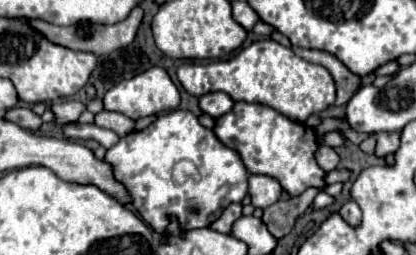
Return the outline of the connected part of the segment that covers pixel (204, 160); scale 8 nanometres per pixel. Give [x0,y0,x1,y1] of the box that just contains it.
[105,110,247,234]

